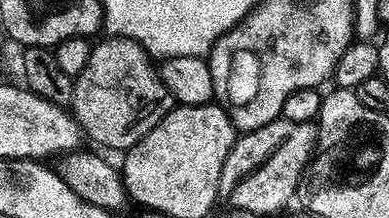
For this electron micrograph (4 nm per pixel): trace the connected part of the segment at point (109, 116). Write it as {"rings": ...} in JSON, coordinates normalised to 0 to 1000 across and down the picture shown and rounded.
{"rings":[[[278,165],[267,188],[239,197],[231,284],[221,284],[221,321],[190,353],[190,431],[180,509],[206,573],[208,610],[226,624],[260,683],[308,679],[326,688],[342,679],[368,624],[386,615],[396,578],[419,532],[447,491],[447,463],[432,399],[416,376],[404,298],[378,229],[355,197],[321,165]]]}

